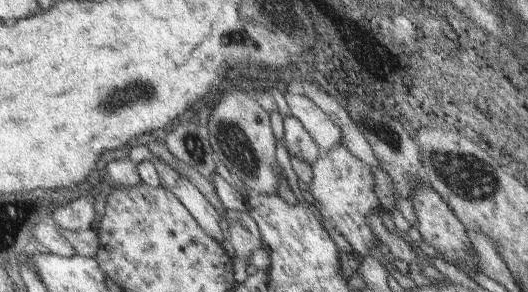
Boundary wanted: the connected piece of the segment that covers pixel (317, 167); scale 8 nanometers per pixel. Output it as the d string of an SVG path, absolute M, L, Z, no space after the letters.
M342 145L324 153L312 165L313 183L309 192L313 195L315 207L331 225L335 226L361 257L367 255L371 243L377 245L376 236L365 223L367 213L379 213L383 201L379 201L379 189L375 189L375 167L363 163Z

